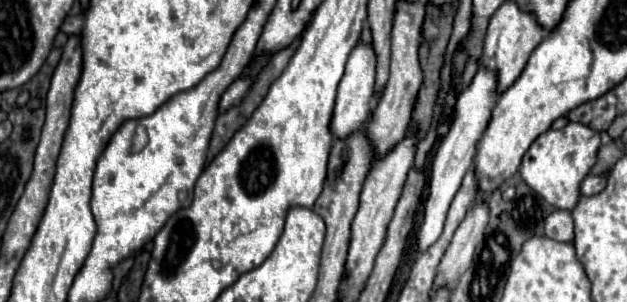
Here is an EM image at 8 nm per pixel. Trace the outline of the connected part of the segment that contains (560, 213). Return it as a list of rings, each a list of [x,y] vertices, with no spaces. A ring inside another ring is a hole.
[[[554,210],[546,218],[546,236],[558,242],[570,242],[574,238],[574,222],[570,210]]]

